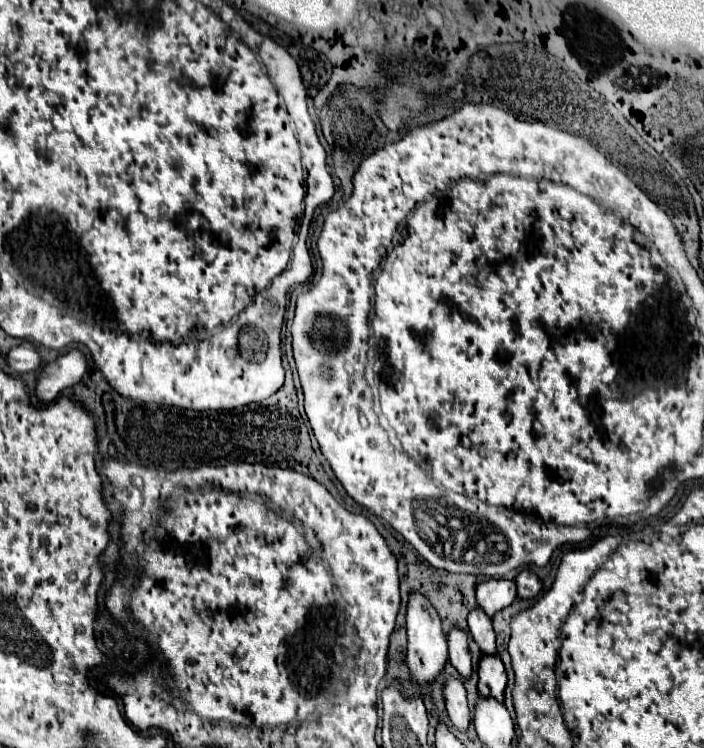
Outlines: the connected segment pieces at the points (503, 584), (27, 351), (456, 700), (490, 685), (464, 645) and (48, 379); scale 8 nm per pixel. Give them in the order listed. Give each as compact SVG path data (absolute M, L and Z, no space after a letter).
M504 578L486 580L476 590L478 608L482 608L488 618L510 606L514 598L516 598L516 586L512 580L504 580Z
M22 342L20 346L16 346L14 350L8 352L8 366L20 374L24 372L32 372L40 366L40 356L36 352L36 348L28 342Z
M450 678L444 686L444 696L446 696L446 710L448 710L452 724L458 730L466 732L472 716L470 716L470 708L468 708L468 702L466 702L466 690L464 690L462 680Z
M498 656L482 658L478 668L478 692L482 698L494 698L504 702L504 688L506 688L506 670Z
M448 634L448 650L450 650L450 664L456 668L460 678L470 678L472 674L472 662L470 662L470 652L468 652L468 642L466 634Z
M70 350L46 364L36 382L36 396L40 402L52 402L62 390L80 382L86 372L86 358L80 350Z

